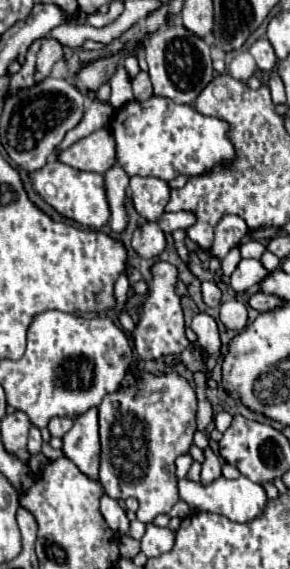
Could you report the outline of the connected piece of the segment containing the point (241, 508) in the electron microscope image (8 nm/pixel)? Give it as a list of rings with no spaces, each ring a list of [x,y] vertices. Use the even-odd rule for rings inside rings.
[[[182,454],[176,458],[176,480],[178,480],[178,494],[180,500],[184,500],[192,512],[214,512],[214,514],[222,514],[228,516],[234,522],[246,522],[250,518],[256,518],[258,514],[262,514],[268,496],[264,494],[264,488],[256,482],[250,482],[246,476],[240,476],[236,480],[228,480],[224,476],[216,478],[210,484],[202,484],[202,482],[194,482],[188,480],[188,471],[192,465],[193,458],[189,454]]]

